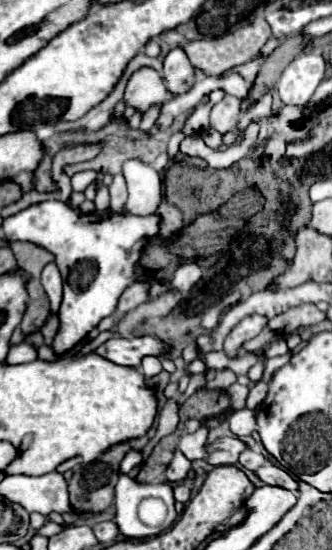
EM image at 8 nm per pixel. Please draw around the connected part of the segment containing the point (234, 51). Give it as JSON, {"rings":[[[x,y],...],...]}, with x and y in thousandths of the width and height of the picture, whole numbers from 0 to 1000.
{"rings":[[[762,33],[756,44],[744,47],[720,47],[696,58],[684,58],[678,65],[666,69],[636,69],[636,73],[587,73],[587,76],[569,76],[551,91],[557,98],[569,102],[575,116],[587,124],[599,124],[617,138],[636,138],[636,135],[666,135],[702,120],[720,120],[732,113],[744,113],[750,105],[762,105],[786,84],[816,69],[816,51],[804,47],[804,36],[798,33]]]}

